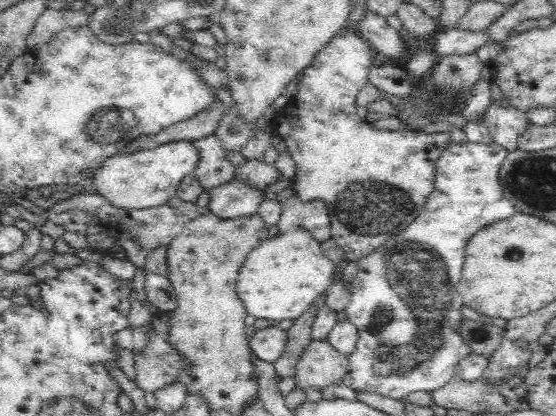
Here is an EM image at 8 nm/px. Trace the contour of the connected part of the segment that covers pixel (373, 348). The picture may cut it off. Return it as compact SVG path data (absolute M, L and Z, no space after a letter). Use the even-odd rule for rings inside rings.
M449 141L448 145L442 150L440 158L435 163L434 189L427 197L427 202L423 205L423 210L419 213L419 216L403 232L393 236L393 238L389 238L383 246L379 246L374 252L357 261L359 270L357 270L357 275L354 276L355 278L350 283L351 301L345 310L346 318L349 319L351 324L356 326L358 342L355 352L348 356L349 371L342 382L345 386L349 386L349 388L356 392L376 392L395 400L403 400L411 392L430 392L445 386L451 378L456 376L455 371L458 368L458 363L472 354L472 348L463 341L463 337L459 333L459 328L461 328L464 320L463 315L461 315L461 308L463 308L464 302L455 286L461 280L461 272L464 266L464 260L461 256L465 254L465 246L469 243L469 238L472 238L477 232L484 230L487 226L515 215L515 205L503 194L503 188L500 187L498 179L500 166L505 158L507 158L508 153L507 149L493 142L484 141L479 143L477 141L467 141L460 144Z

